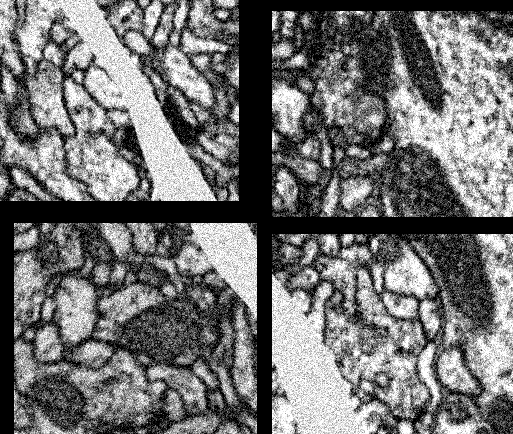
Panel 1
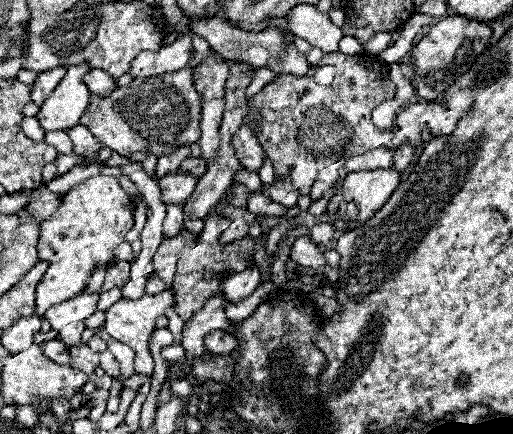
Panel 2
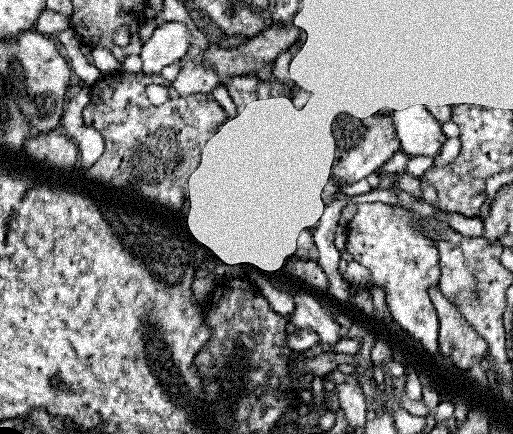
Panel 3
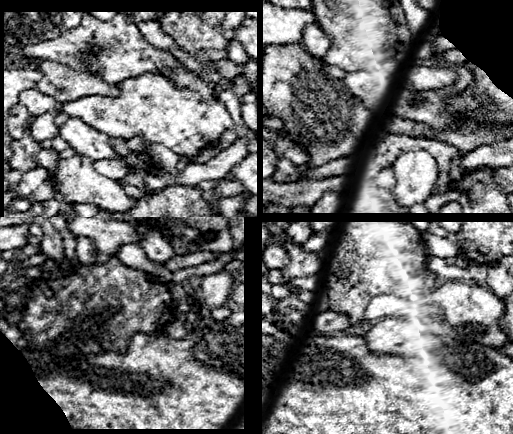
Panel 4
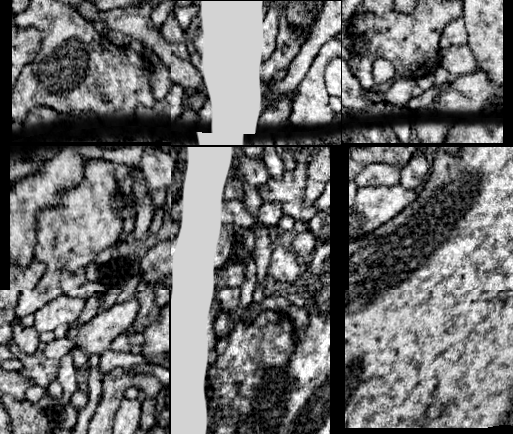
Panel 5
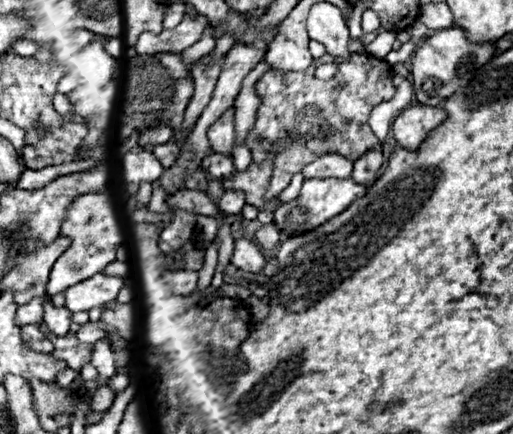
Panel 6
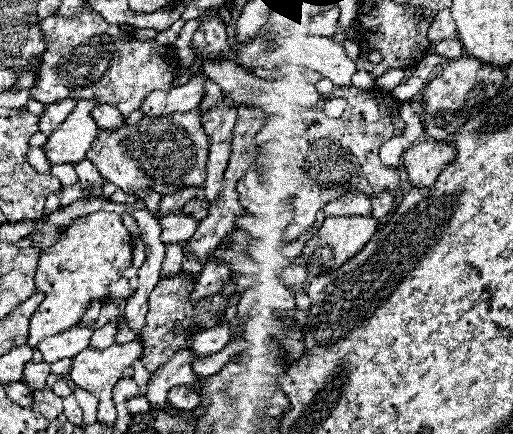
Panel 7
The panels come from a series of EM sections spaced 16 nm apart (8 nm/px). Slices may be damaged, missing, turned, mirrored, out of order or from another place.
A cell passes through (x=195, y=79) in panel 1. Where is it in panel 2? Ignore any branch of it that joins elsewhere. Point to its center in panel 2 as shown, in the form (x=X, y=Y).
(x=132, y=322)

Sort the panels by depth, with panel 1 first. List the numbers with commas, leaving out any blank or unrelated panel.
1, 5, 6, 4, 3, 7, 2

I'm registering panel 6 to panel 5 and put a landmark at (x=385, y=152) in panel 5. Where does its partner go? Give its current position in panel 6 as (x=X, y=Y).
(x=342, y=143)

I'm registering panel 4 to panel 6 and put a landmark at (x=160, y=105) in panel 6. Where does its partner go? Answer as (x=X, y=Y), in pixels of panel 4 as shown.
(x=321, y=136)

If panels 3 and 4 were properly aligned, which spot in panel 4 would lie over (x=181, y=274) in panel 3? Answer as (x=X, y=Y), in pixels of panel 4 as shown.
(x=198, y=345)

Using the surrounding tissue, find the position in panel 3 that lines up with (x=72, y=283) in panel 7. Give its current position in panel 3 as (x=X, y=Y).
(x=403, y=273)

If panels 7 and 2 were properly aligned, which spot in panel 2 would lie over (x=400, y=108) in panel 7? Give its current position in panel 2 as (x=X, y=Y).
(x=389, y=71)

